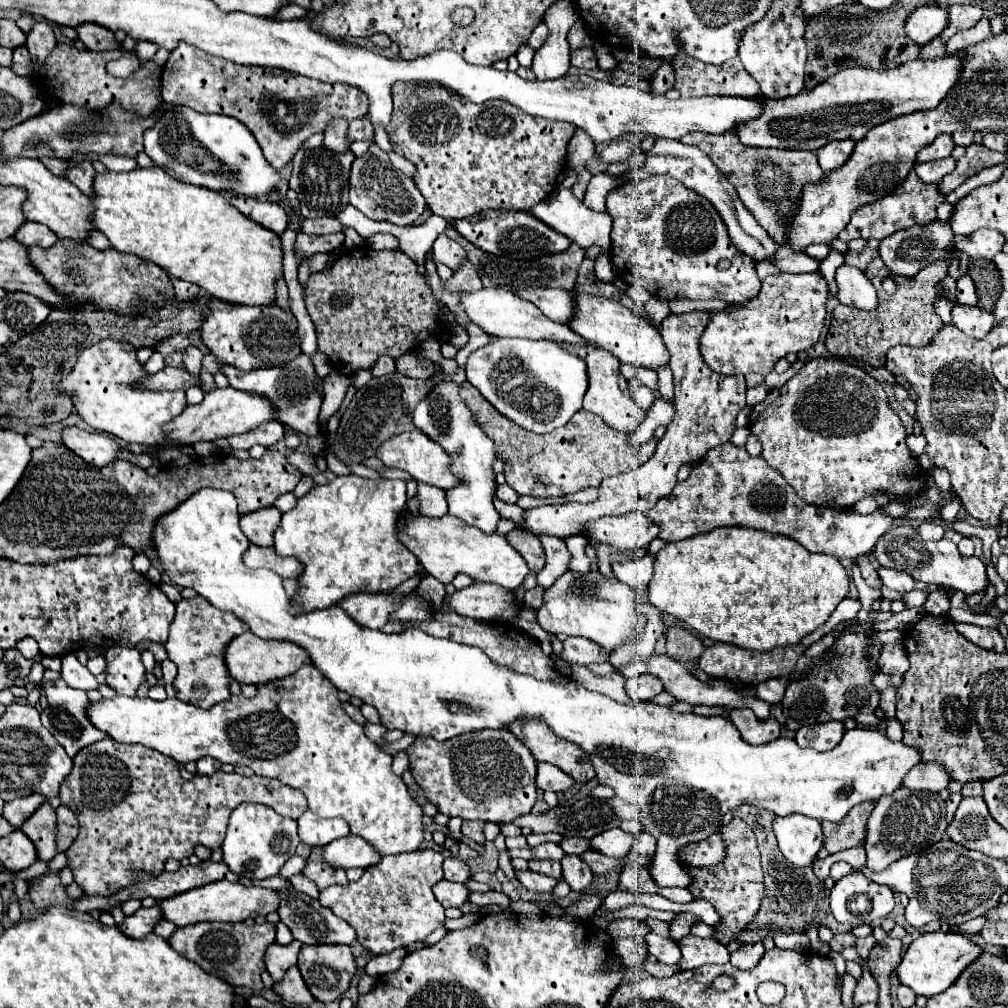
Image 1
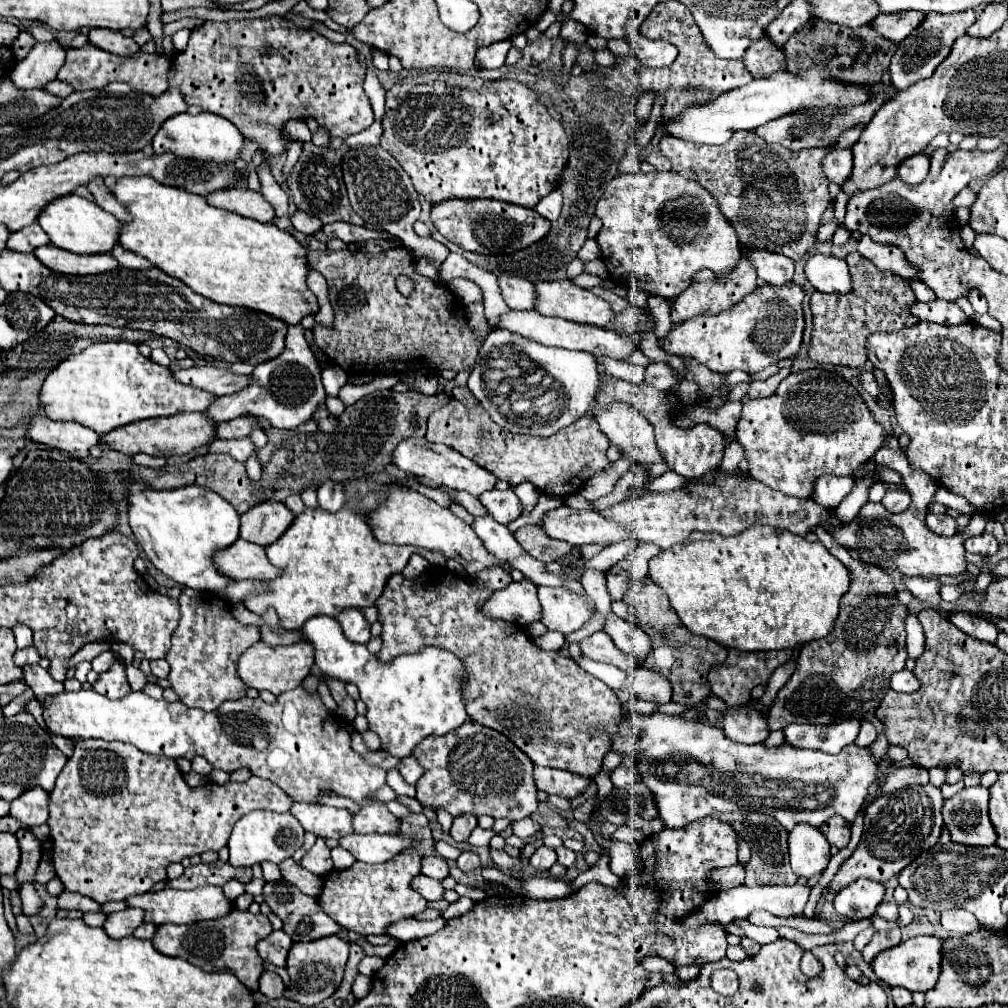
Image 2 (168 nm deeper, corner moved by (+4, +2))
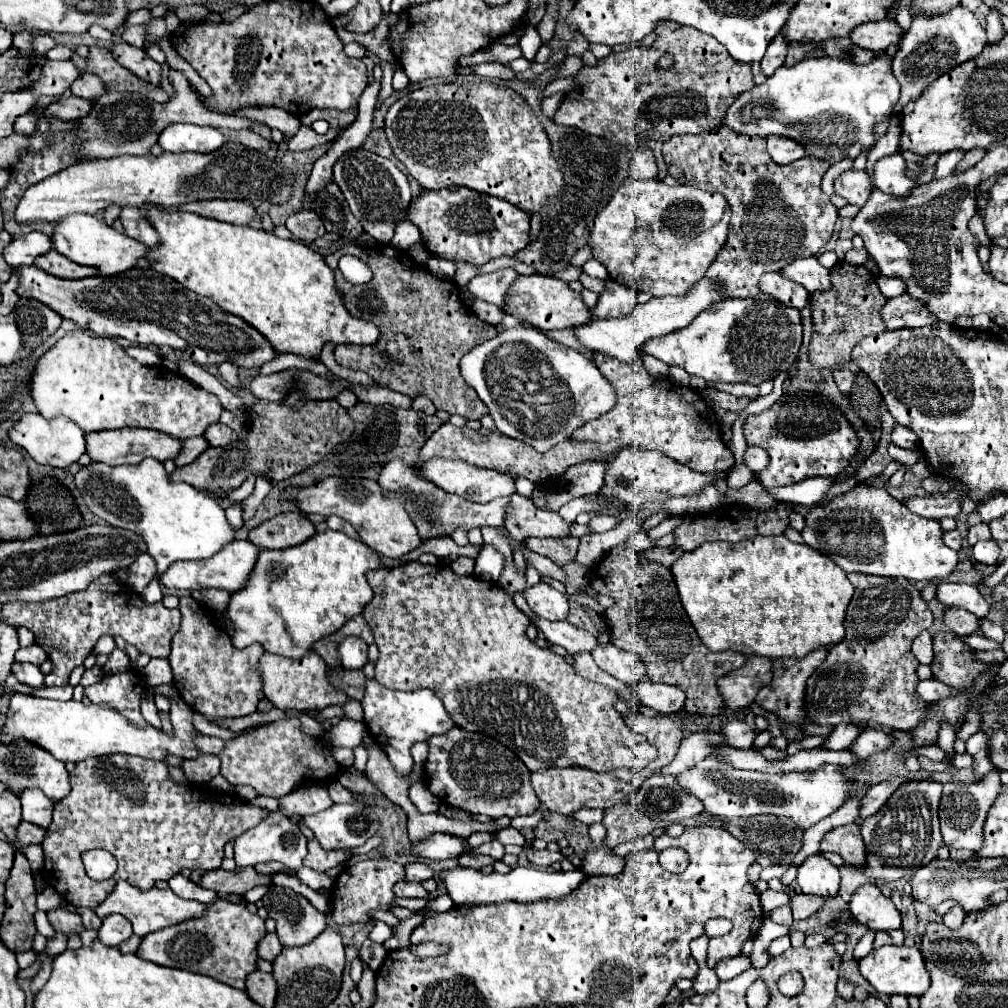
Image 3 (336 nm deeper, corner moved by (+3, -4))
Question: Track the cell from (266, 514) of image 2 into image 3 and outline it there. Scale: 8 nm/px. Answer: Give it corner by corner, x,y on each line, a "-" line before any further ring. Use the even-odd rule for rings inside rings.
283,512
249,532
249,540
259,548
289,548
303,544
315,534
315,526
301,512

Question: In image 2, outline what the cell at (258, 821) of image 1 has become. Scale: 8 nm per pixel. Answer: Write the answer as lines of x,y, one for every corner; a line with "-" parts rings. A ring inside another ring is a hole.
254,810
242,816
232,830
228,850
230,850
230,864
232,866
254,866
262,862
274,862
280,864
282,860
290,858
296,848
300,848
304,842
304,830
300,822
292,814
278,814
278,812
266,812
266,810

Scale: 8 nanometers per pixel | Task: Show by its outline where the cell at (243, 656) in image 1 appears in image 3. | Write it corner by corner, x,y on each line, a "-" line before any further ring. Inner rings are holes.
309,650
307,656
299,660
275,654
263,654
259,660
259,670
263,676
263,692
279,710
309,712
309,710
323,710
331,704
343,706
347,702
347,694
329,682
325,660
313,650

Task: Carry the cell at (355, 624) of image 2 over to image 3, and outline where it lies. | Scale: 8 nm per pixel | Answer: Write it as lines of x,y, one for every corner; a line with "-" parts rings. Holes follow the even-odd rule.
349,636
339,644
339,656
345,670
357,670
367,664
367,644
361,638

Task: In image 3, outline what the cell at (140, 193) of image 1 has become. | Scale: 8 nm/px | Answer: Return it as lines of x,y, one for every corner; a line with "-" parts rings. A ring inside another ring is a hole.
149,206
147,220
161,236
161,246
151,248
147,260
153,260
153,270
159,270
195,294
211,298
225,312
243,318
255,330
259,330
277,354
297,354
309,360
319,360
325,344
375,344
379,328
373,322
351,318
339,290
335,288
333,270
325,258
311,246
295,240
277,238
265,230
249,226
231,226
211,218
195,216
191,212
165,212
163,208

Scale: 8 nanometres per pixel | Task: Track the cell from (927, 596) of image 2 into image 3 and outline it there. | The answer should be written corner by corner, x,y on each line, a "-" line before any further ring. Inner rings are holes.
941,582
941,584
937,584
937,600
943,606
955,604
959,608
965,608
965,610
973,612
977,618
987,618
991,612
989,602
981,596
977,586
969,586
969,584

